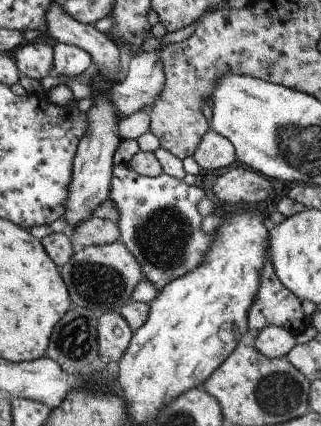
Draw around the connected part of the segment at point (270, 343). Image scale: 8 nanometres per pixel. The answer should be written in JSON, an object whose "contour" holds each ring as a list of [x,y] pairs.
{"contour":[[[275,325],[261,329],[255,336],[255,348],[267,358],[283,358],[296,345],[296,335]]]}

